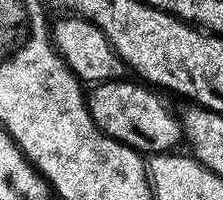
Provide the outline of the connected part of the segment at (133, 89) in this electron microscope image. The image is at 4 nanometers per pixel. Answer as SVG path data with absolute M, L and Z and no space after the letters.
M104 82L96 85L88 95L90 115L102 134L144 156L158 156L178 151L179 142L181 146L184 141L180 115L171 111L171 106L163 99L166 97L162 93L143 84L137 86L126 82Z

